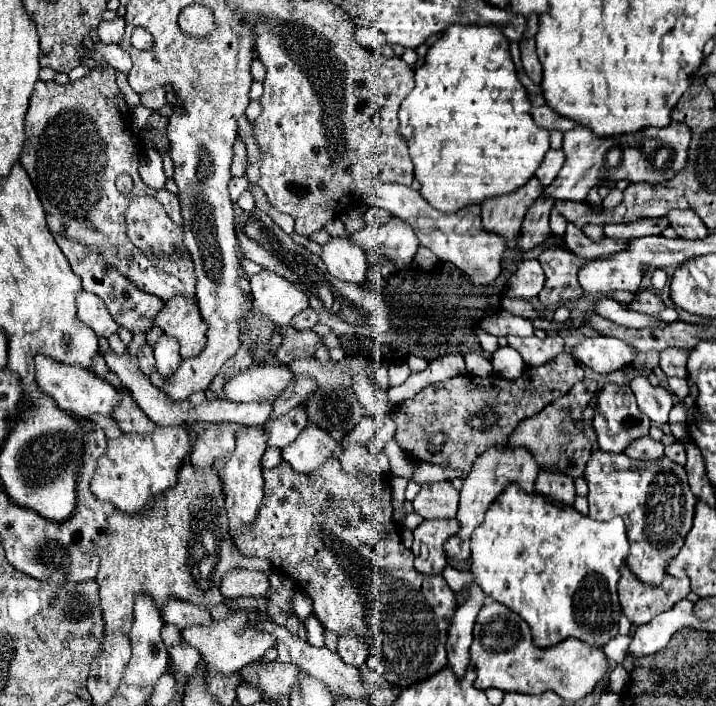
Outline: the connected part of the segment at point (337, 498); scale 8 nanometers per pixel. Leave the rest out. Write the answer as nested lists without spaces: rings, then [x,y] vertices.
[[[330,457],[322,465],[322,471],[316,471],[314,475],[296,473],[290,467],[290,463],[282,461],[278,467],[270,469],[270,471],[264,471],[262,477],[264,477],[264,501],[262,501],[262,507],[258,511],[258,519],[250,527],[244,527],[244,531],[238,535],[238,539],[236,539],[238,551],[246,557],[268,559],[276,569],[286,571],[302,587],[302,591],[312,597],[314,615],[320,619],[324,629],[330,629],[338,635],[358,635],[358,637],[362,637],[368,645],[368,661],[366,661],[368,667],[372,671],[376,671],[380,677],[384,677],[390,685],[394,685],[398,689],[404,689],[404,687],[420,683],[420,681],[432,677],[434,673],[438,673],[440,669],[444,669],[448,665],[448,661],[446,661],[446,637],[448,637],[448,629],[450,629],[450,623],[452,623],[452,617],[454,617],[456,599],[454,599],[454,593],[446,585],[442,575],[418,575],[418,571],[414,571],[414,567],[412,567],[414,555],[412,555],[412,551],[408,551],[402,545],[400,527],[392,521],[392,495],[390,495],[392,489],[390,489],[388,479],[374,477],[374,475],[346,475],[342,471],[338,459],[334,459],[334,457]]]

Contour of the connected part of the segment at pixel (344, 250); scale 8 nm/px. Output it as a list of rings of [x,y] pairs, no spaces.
[[[330,239],[322,249],[322,261],[332,277],[362,285],[366,279],[366,255],[348,239]]]

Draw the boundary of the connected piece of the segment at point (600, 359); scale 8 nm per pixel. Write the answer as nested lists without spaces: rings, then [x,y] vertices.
[[[604,335],[582,339],[572,355],[576,361],[602,375],[630,367],[636,359],[636,351],[630,343]]]

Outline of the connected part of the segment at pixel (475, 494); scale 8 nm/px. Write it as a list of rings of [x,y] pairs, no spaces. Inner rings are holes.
[[[490,447],[480,459],[476,459],[472,471],[468,473],[468,477],[464,479],[464,485],[460,489],[460,509],[458,509],[458,523],[460,523],[460,531],[446,541],[446,557],[456,561],[456,563],[464,563],[468,561],[468,543],[470,543],[470,535],[472,531],[478,527],[478,523],[482,523],[484,513],[488,511],[488,507],[496,501],[496,497],[510,485],[510,483],[518,483],[522,487],[522,491],[532,493],[534,491],[534,479],[538,475],[538,465],[534,463],[534,457],[530,455],[530,451],[524,449],[510,449],[510,447]]]

